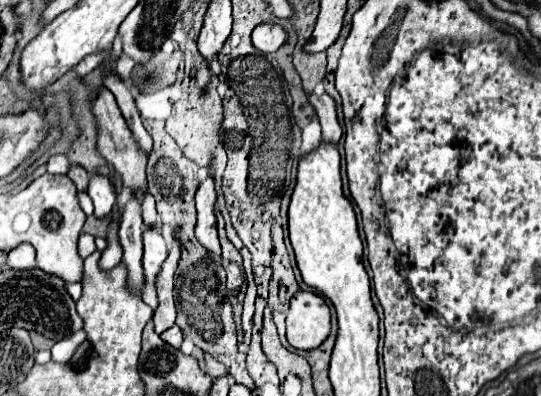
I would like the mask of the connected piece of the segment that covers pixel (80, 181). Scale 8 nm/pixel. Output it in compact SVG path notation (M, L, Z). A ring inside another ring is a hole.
M81 166L72 167L72 168L70 168L67 175L74 182L78 191L86 191L87 192L88 182L89 182L89 174L83 167L81 167Z

